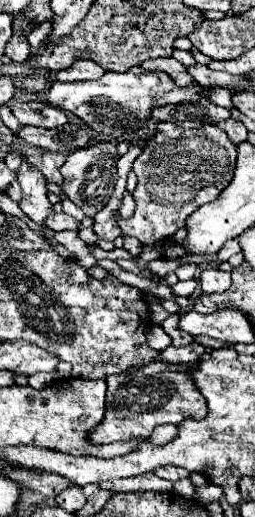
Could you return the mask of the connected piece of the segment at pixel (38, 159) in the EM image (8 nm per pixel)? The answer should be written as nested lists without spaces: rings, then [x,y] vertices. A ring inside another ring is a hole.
[[[40,152],[40,154],[32,154],[28,156],[28,164],[32,168],[36,168],[38,172],[44,174],[46,182],[52,182],[56,186],[62,184],[62,174],[58,172],[58,168],[66,162],[66,154],[60,152]]]

